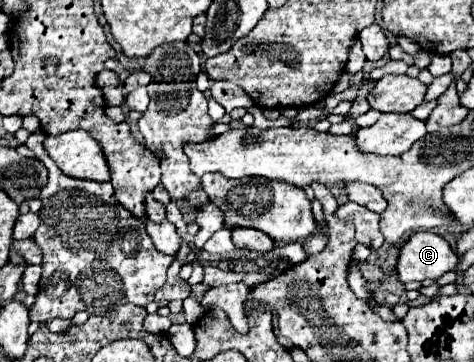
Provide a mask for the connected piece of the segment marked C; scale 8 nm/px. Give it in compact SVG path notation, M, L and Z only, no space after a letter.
M420 231L404 243L398 259L398 275L402 283L438 279L446 271L456 269L456 265L458 255L444 237Z

